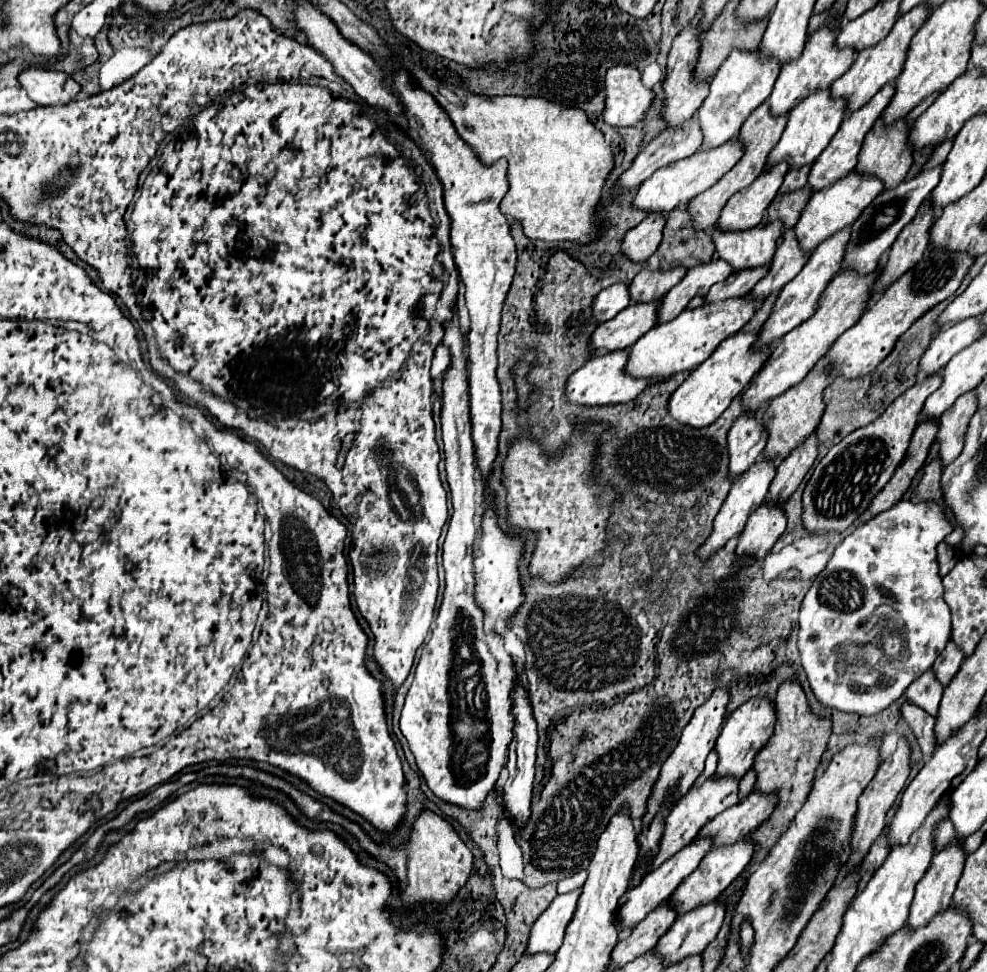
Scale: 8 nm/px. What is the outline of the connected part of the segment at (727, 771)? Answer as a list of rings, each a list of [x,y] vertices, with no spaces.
[[[750,699],[746,705],[740,705],[724,723],[720,737],[716,739],[714,751],[718,753],[718,769],[714,777],[734,777],[740,779],[754,761],[754,755],[766,745],[774,729],[774,705],[766,699]]]

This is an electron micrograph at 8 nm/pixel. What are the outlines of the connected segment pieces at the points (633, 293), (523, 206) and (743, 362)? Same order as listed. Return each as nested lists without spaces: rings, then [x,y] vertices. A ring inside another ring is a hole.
[[[674,267],[670,271],[642,269],[628,287],[630,299],[632,299],[632,303],[658,301],[658,297],[664,297],[668,293],[668,289],[674,287],[684,275],[686,275],[686,269],[682,269],[682,267]]]
[[[404,61],[404,67],[418,77],[420,85],[434,95],[434,99],[442,105],[442,109],[452,119],[458,135],[474,149],[478,159],[484,165],[494,165],[498,159],[508,159],[508,191],[500,203],[500,211],[504,215],[512,215],[522,221],[524,233],[530,239],[542,239],[542,241],[580,241],[586,243],[596,233],[596,217],[594,207],[602,197],[602,185],[608,177],[608,173],[614,167],[614,157],[610,145],[604,141],[604,135],[588,121],[586,113],[580,109],[566,109],[558,103],[550,103],[546,99],[538,97],[488,97],[488,95],[474,95],[474,93],[462,93],[460,99],[464,101],[464,107],[450,103],[442,89],[436,89],[436,79],[428,75],[424,69]]]
[[[736,333],[728,339],[724,339],[716,351],[700,363],[688,379],[670,395],[668,409],[670,417],[676,421],[682,421],[684,425],[690,425],[692,429],[702,429],[710,425],[714,419],[720,417],[720,413],[730,405],[730,401],[742,393],[742,389],[752,381],[752,377],[760,371],[764,361],[770,355],[770,347],[764,347],[760,351],[750,351],[750,345],[754,343],[756,333]]]

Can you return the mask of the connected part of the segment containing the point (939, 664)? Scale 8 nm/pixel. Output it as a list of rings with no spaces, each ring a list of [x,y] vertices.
[[[950,641],[946,645],[946,649],[940,653],[934,667],[932,667],[936,679],[942,683],[942,687],[946,687],[954,679],[954,675],[958,673],[962,661],[964,661],[964,653]]]

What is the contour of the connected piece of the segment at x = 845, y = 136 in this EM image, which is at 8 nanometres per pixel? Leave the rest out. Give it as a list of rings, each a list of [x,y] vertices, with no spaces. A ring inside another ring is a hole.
[[[894,85],[882,87],[880,93],[874,95],[874,97],[868,101],[868,105],[864,105],[860,111],[850,113],[850,115],[842,121],[840,129],[836,131],[836,135],[832,137],[832,141],[828,143],[828,147],[820,153],[820,157],[814,161],[814,165],[812,165],[812,169],[810,169],[810,175],[808,175],[808,189],[812,189],[812,191],[822,191],[824,187],[830,187],[830,185],[834,185],[838,179],[846,177],[846,175],[856,167],[856,157],[858,157],[860,145],[862,145],[862,141],[864,141],[864,135],[870,131],[870,127],[872,127],[872,125],[876,123],[876,119],[882,115],[882,111],[886,109],[886,105],[888,105],[888,101],[892,99],[892,95],[894,95]]]

